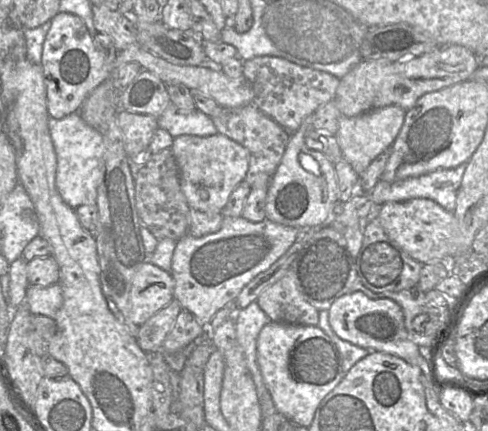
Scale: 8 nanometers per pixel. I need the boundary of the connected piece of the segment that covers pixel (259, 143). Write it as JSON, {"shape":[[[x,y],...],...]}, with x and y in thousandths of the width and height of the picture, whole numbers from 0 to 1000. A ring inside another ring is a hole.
{"shape":[[[391,209],[391,216],[402,255],[434,274],[449,311],[461,313],[508,346],[512,364],[502,420],[510,432],[549,429],[574,381],[596,309],[518,241],[494,251],[467,251],[449,244],[439,230],[410,211]]]}

